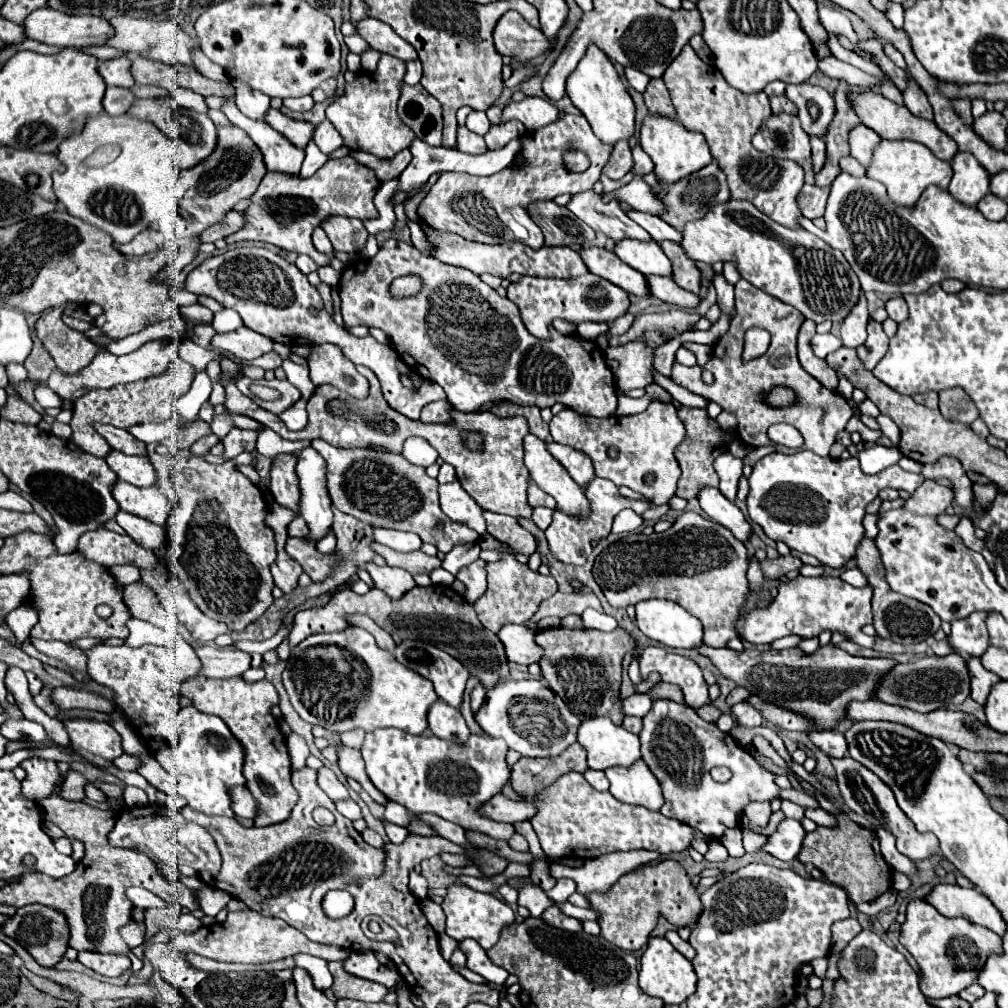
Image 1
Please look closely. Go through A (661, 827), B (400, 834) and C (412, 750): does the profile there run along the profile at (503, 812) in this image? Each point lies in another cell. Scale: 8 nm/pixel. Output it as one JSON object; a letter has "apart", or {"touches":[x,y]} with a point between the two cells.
{"A":{"touches":[536,809]},"B":"apart","C":{"touches":[492,818]}}

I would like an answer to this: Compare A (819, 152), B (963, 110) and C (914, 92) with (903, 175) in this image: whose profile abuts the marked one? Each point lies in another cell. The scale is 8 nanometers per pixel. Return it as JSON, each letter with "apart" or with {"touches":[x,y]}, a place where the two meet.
{"A":"apart","B":"apart","C":"apart"}

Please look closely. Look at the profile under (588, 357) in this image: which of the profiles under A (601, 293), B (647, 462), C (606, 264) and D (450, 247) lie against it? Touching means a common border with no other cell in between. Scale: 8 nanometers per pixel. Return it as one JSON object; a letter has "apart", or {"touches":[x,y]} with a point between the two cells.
{"A":{"touches":[525,325]},"B":{"touches":[588,414]},"C":"apart","D":{"touches":[450,264]}}

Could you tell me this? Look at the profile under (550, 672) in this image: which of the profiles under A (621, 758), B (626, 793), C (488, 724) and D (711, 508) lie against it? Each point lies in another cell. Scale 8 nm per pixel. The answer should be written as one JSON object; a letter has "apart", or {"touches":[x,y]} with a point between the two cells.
{"A":{"touches":[605,716]},"B":"apart","C":{"touches":[563,700]},"D":"apart"}

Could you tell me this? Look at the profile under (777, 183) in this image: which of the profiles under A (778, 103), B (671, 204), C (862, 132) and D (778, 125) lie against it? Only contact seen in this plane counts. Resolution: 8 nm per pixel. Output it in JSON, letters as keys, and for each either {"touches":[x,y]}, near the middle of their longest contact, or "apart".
{"A":{"touches":[770,105]},"B":{"touches":[725,176]},"C":"apart","D":{"touches":[766,152]}}

